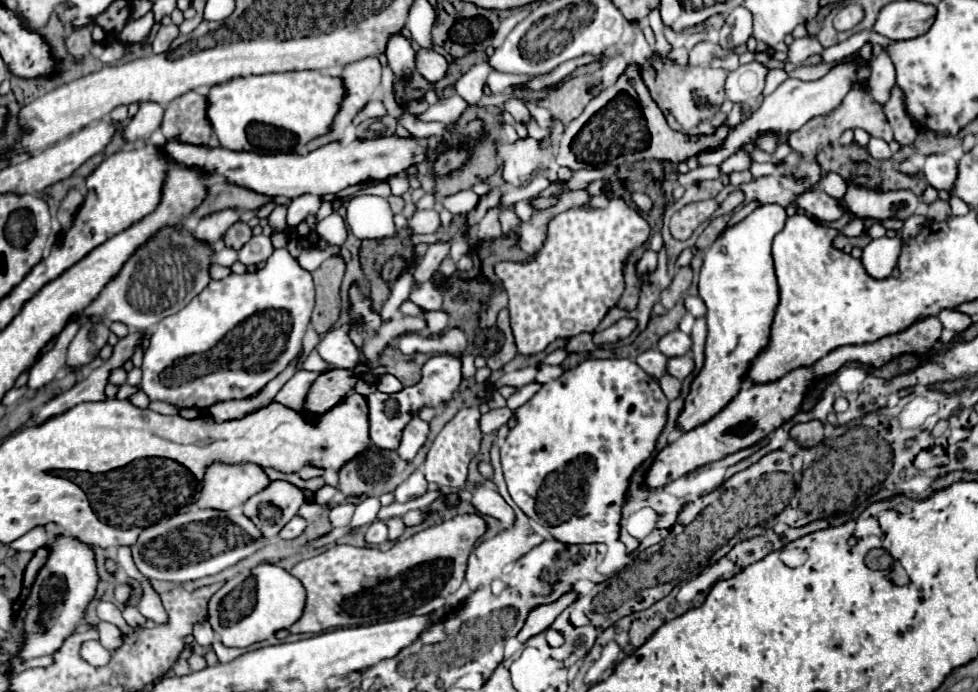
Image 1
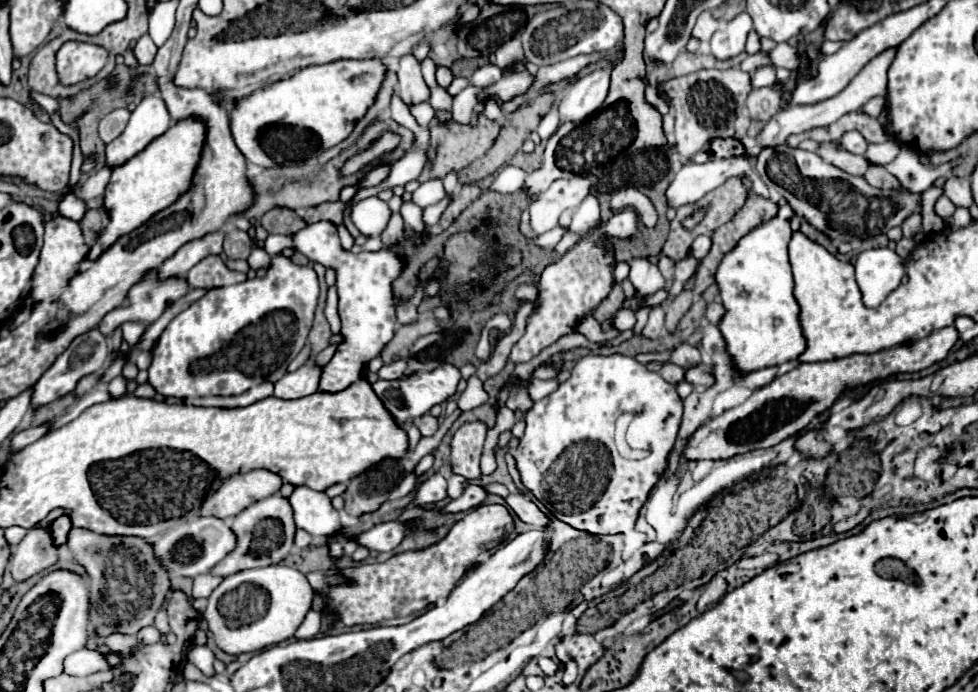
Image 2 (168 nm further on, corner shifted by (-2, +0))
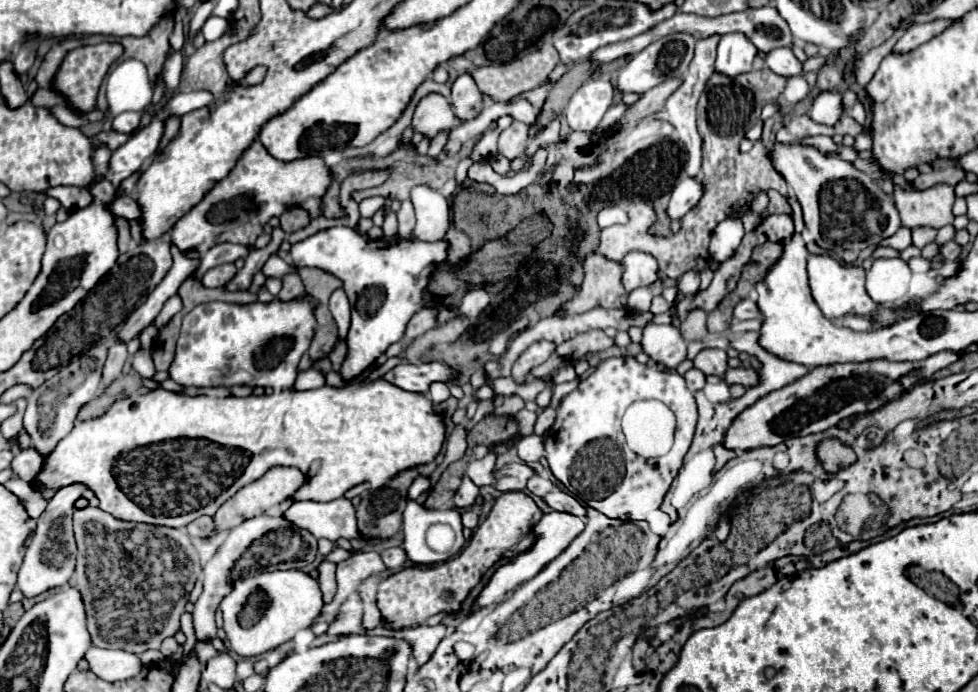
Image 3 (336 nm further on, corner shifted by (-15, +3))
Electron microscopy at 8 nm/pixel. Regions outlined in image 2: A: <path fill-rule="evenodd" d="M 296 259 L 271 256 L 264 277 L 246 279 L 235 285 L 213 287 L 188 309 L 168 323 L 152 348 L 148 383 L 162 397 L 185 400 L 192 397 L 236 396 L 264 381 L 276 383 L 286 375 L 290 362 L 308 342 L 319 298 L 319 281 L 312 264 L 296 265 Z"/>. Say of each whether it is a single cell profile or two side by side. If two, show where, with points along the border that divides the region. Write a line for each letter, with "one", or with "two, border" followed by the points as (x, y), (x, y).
A: one

